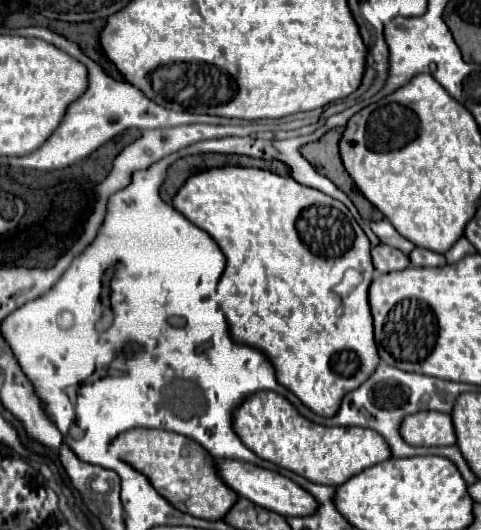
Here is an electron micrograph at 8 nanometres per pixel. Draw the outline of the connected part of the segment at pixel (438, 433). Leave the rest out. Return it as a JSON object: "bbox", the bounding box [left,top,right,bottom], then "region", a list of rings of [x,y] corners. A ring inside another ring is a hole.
{"bbox":[400,412,456,446],"region":[[[416,412],[404,416],[400,436],[412,446],[452,446],[456,432],[452,418],[442,412]]]}

